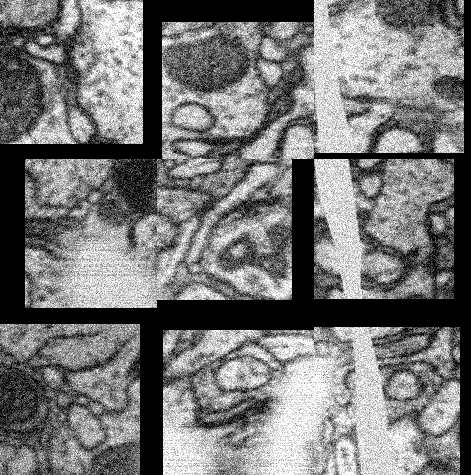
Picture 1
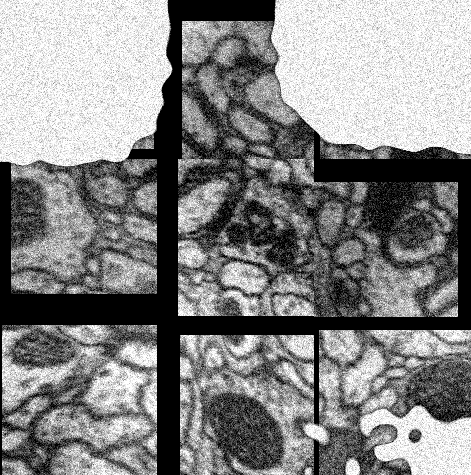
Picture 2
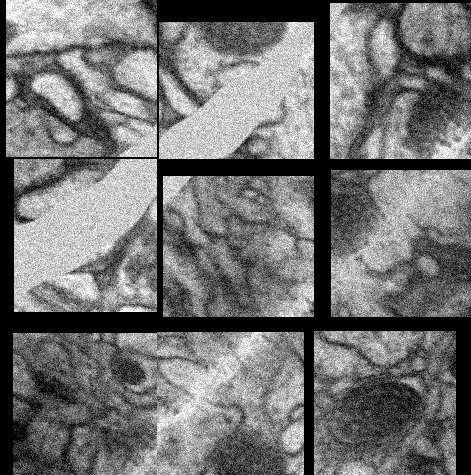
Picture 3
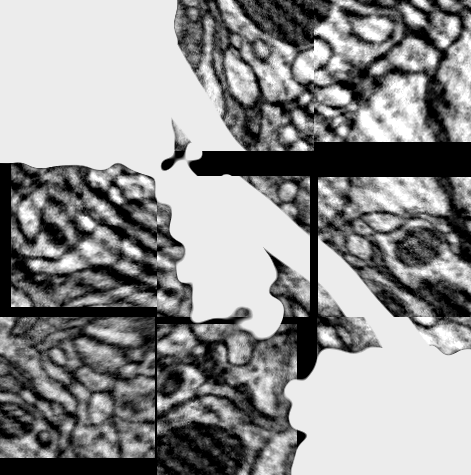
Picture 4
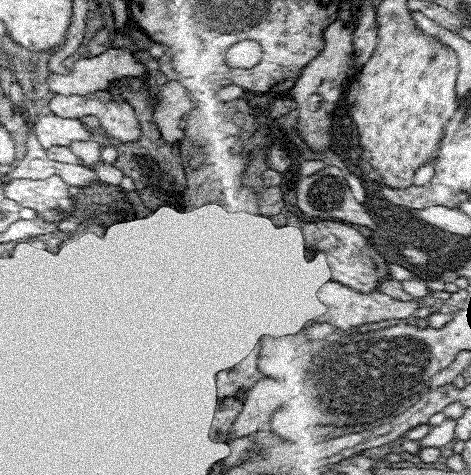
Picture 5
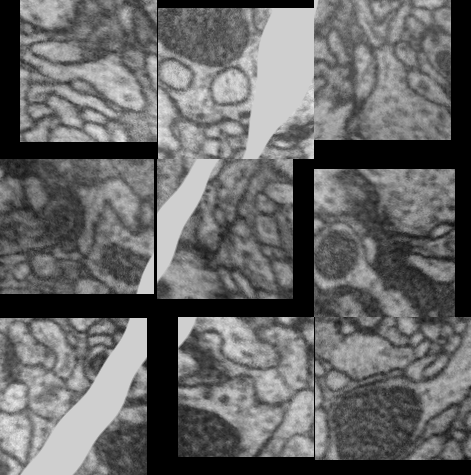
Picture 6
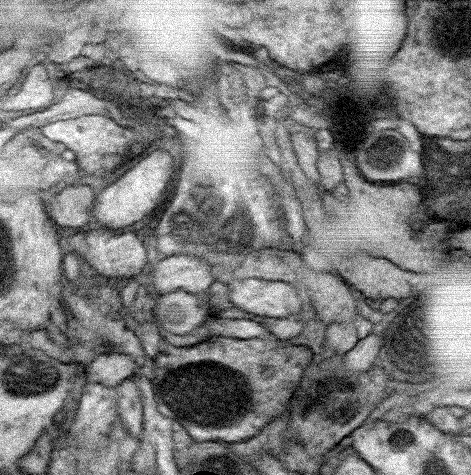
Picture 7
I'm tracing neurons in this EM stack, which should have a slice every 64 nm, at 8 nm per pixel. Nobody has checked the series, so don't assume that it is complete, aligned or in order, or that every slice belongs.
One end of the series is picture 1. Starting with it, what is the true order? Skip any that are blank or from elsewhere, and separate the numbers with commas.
1, 3, 2, 7, 5, 6, 4

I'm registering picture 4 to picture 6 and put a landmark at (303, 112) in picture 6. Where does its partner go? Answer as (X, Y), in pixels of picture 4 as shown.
(350, 57)

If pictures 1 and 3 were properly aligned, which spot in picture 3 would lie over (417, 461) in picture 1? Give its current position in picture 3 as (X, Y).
(37, 430)

